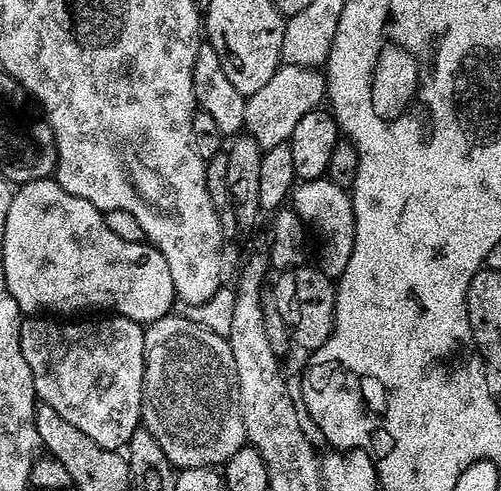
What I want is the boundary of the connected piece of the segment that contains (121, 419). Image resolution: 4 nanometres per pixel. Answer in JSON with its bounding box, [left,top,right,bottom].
[20,315,146,451]

